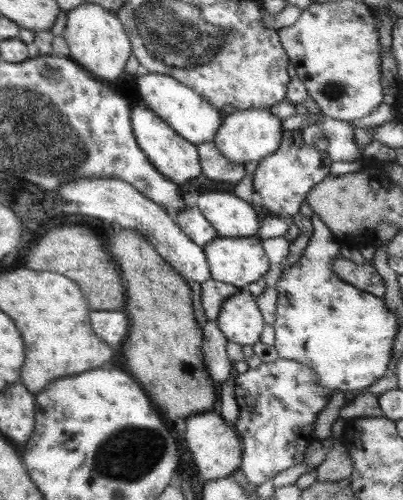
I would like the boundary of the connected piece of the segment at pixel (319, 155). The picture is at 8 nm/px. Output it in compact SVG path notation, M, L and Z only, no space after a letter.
M282 130L276 151L263 157L253 171L253 191L260 195L262 207L268 215L289 221L292 215L304 210L306 193L329 174L330 163L330 158L324 150L316 150L304 144L301 130Z

